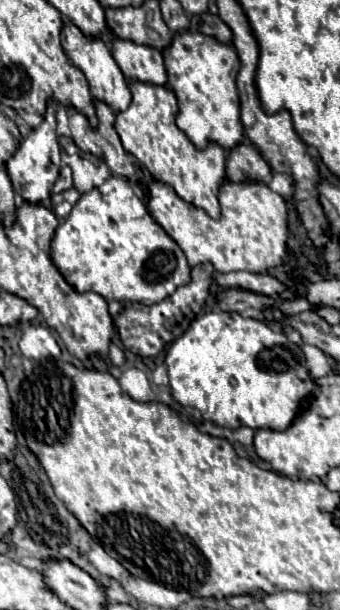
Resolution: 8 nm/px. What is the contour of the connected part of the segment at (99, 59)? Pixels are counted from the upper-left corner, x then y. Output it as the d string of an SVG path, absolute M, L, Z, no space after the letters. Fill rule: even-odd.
M66 22L64 28L62 28L62 48L70 56L70 62L84 72L94 98L106 100L106 104L110 104L116 112L126 110L130 106L132 96L130 96L130 90L128 90L128 80L122 74L122 70L118 68L118 64L114 62L110 48L104 40L100 40L98 36L88 36L78 26L74 26L72 22Z

